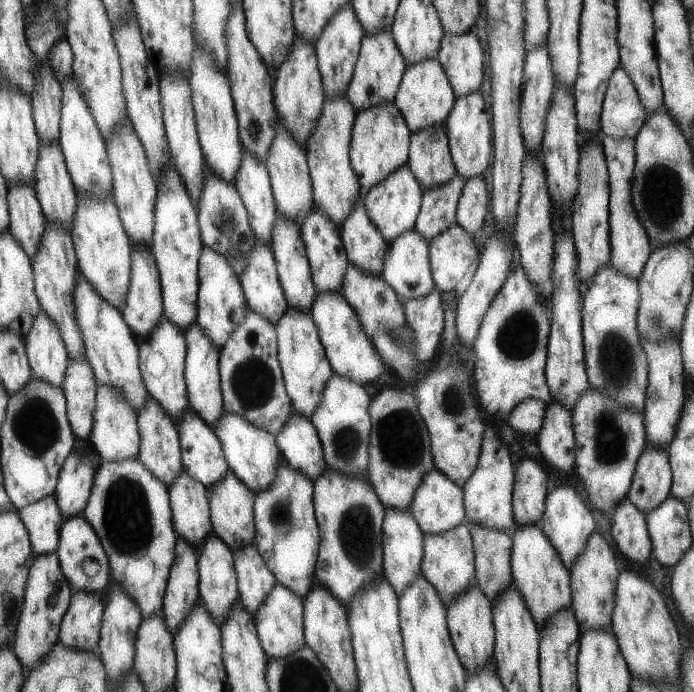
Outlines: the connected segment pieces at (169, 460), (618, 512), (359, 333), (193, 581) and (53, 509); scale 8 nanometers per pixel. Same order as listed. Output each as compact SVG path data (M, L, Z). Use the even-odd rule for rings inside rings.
M151 395L147 396L139 412L136 412L136 422L139 432L139 462L149 470L149 474L153 474L153 478L157 478L157 482L163 482L169 488L169 484L177 478L182 469L175 423L165 414L157 399L151 398Z
M623 496L611 514L609 534L617 552L623 552L633 562L645 562L651 555L651 542L643 514Z
M337 292L316 293L308 315L315 324L321 346L324 348L327 362L331 365L333 374L349 378L349 380L364 386L376 382L379 375L385 372L387 364L375 352L371 340L365 336L365 332L361 328L361 322L357 318L357 314L347 304L347 300L344 299L342 294L337 294Z
M183 538L175 540L175 558L169 569L169 576L162 598L163 624L175 634L181 620L189 614L198 595L197 558L198 549Z
M45 496L33 504L18 509L17 516L27 530L29 546L34 557L55 552L59 529L64 521L55 504L55 496Z

